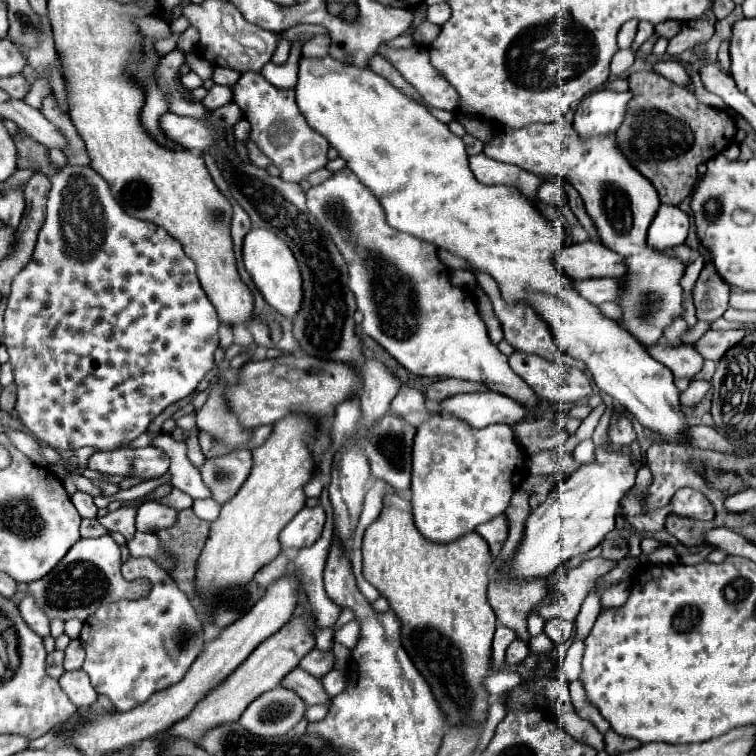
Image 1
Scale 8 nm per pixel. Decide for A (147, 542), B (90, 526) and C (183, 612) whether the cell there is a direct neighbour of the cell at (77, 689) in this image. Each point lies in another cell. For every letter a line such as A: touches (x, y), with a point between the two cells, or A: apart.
A: apart
B: apart
C: touches (90, 681)

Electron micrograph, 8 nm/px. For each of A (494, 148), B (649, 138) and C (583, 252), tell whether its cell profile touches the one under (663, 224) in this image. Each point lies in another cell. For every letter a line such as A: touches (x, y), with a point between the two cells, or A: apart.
A: touches (646, 234)
B: touches (669, 204)
C: apart

